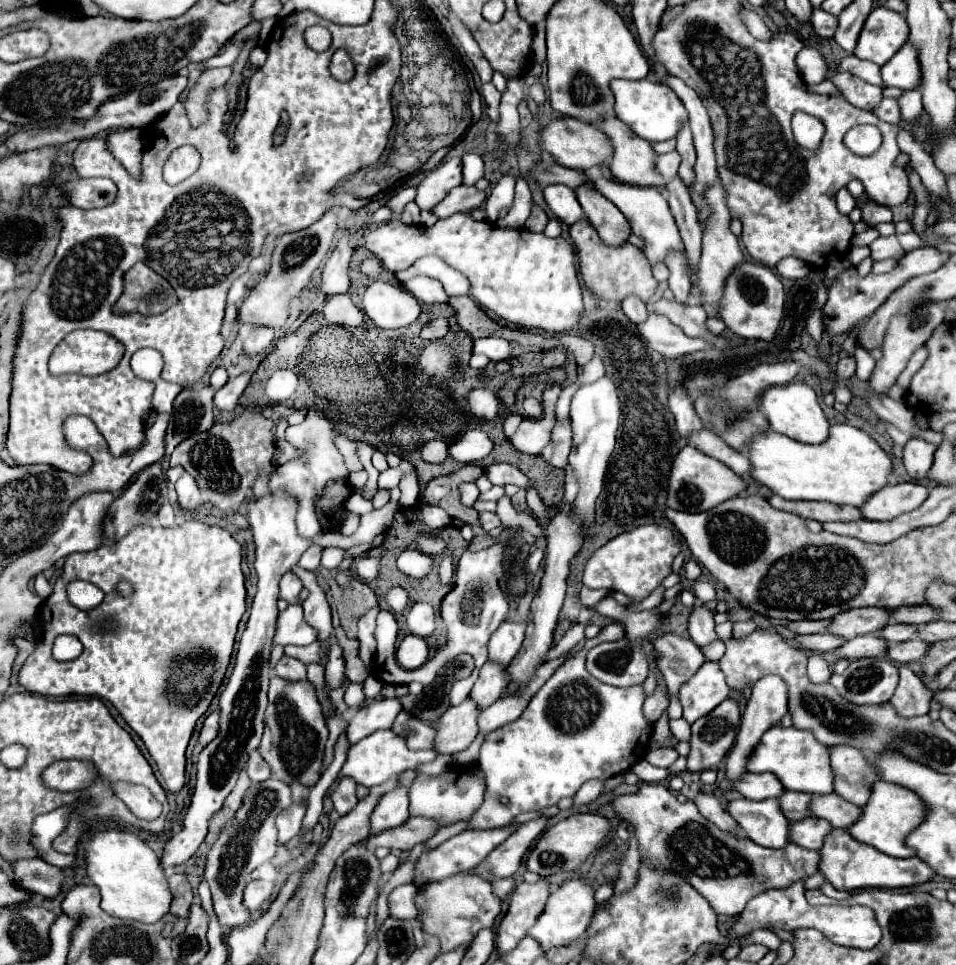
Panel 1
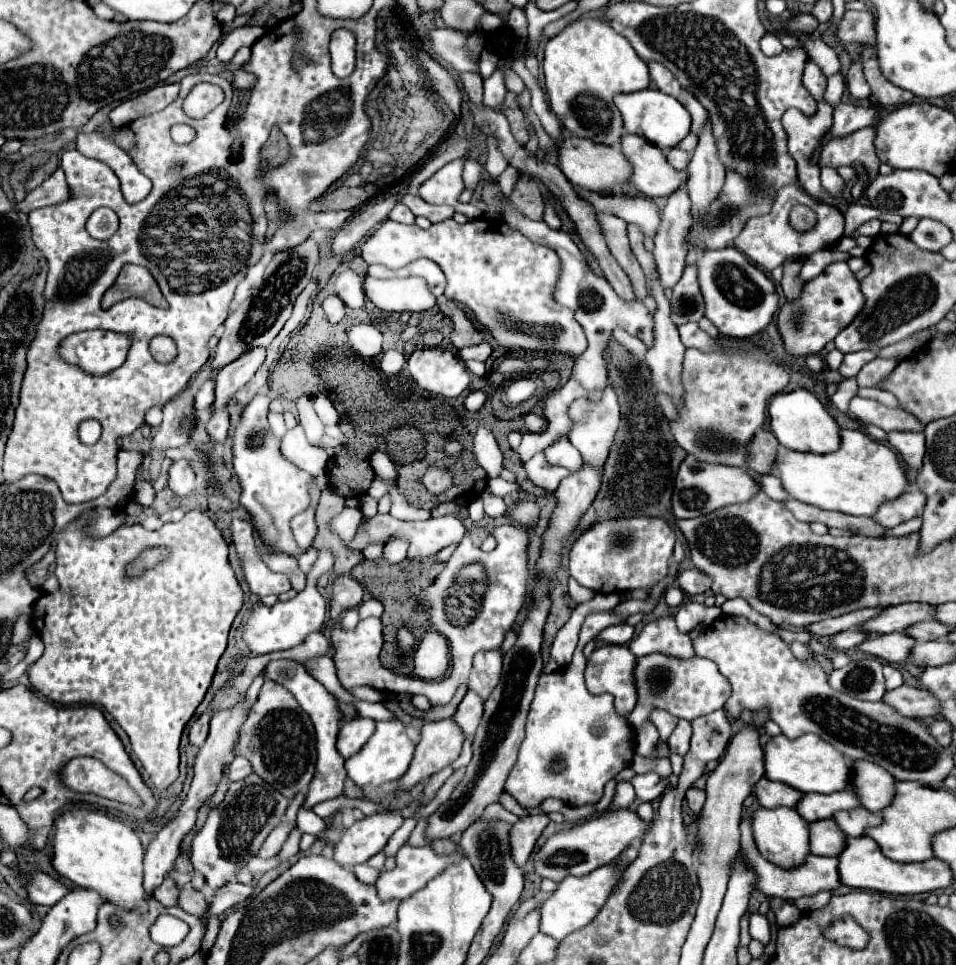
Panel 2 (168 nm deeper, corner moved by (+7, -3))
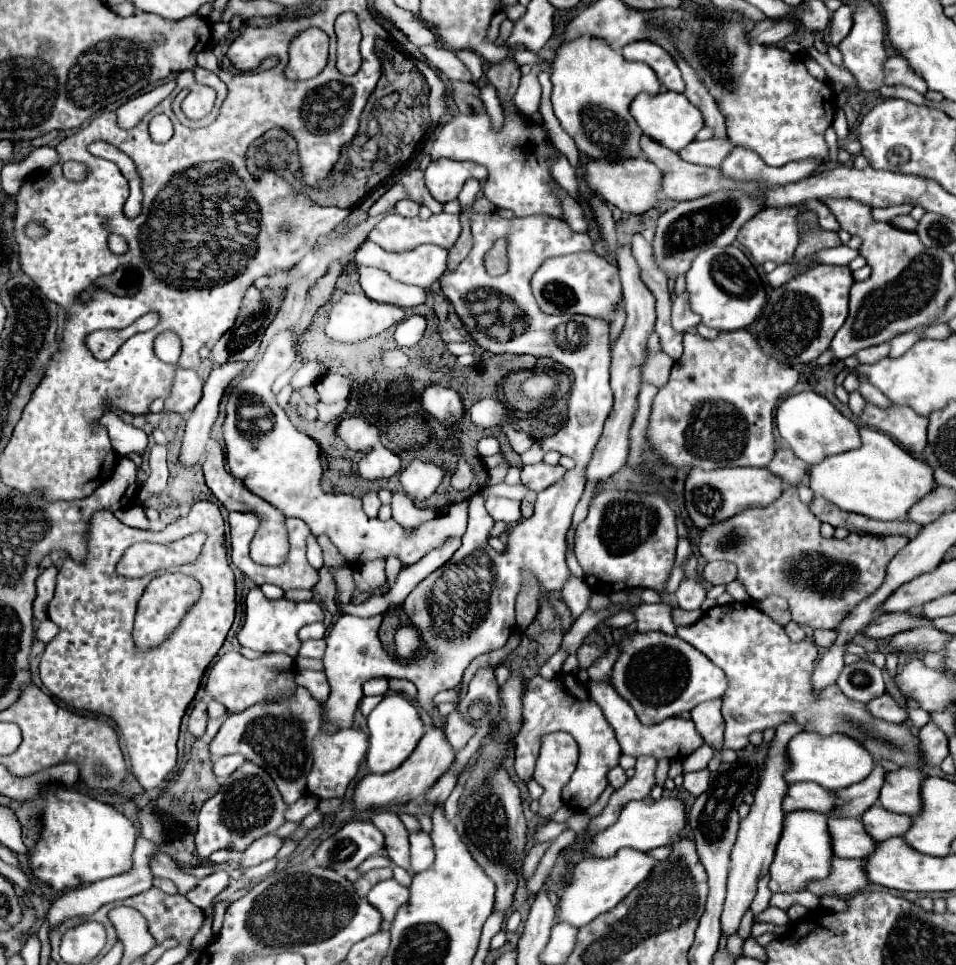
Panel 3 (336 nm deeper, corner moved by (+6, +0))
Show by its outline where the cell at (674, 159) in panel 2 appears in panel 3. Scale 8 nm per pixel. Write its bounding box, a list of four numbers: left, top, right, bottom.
[679,139,733,167]

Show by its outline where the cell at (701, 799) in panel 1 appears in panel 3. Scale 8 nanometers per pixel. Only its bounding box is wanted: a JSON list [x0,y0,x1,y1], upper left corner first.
[683,769,709,797]

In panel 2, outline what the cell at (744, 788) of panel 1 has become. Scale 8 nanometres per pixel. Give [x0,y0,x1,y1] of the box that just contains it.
[754,778,804,808]

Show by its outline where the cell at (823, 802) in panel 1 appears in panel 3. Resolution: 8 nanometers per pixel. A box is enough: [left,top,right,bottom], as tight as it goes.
[861,805,911,841]

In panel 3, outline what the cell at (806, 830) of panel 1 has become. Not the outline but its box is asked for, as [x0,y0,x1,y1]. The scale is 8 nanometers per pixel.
[827,817,875,859]

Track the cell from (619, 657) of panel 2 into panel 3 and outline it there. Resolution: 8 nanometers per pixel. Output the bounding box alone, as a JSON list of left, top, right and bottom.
[589,677,703,759]

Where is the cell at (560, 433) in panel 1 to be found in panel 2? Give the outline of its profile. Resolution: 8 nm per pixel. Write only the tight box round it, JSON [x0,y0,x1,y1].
[524,454,570,492]

